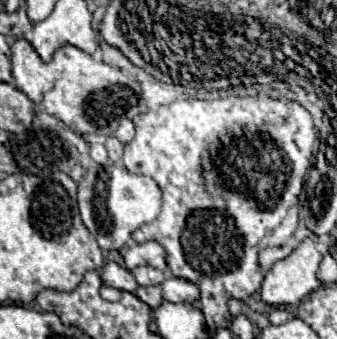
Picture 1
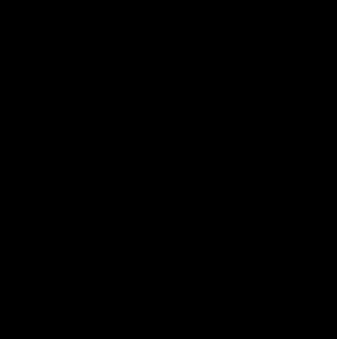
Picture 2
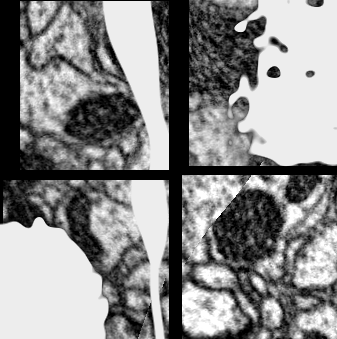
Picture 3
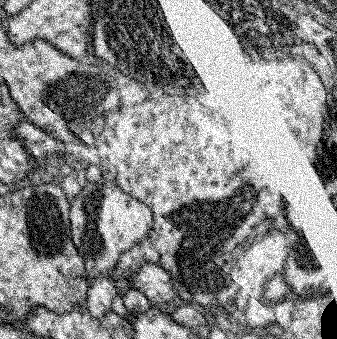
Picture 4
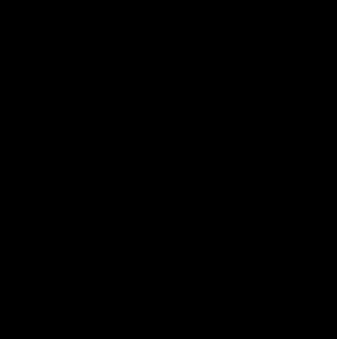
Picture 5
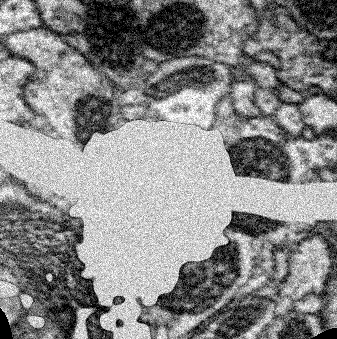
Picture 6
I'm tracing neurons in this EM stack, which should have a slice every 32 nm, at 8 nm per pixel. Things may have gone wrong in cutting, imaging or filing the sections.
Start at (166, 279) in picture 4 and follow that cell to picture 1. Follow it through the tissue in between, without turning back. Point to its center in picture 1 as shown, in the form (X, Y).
(152, 254)

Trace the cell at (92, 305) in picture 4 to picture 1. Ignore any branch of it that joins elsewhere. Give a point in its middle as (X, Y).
(121, 279)

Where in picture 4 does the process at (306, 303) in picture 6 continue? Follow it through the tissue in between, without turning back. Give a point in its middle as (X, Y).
(276, 287)

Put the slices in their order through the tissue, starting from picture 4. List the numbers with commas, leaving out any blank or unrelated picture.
4, 3, 1, 6

